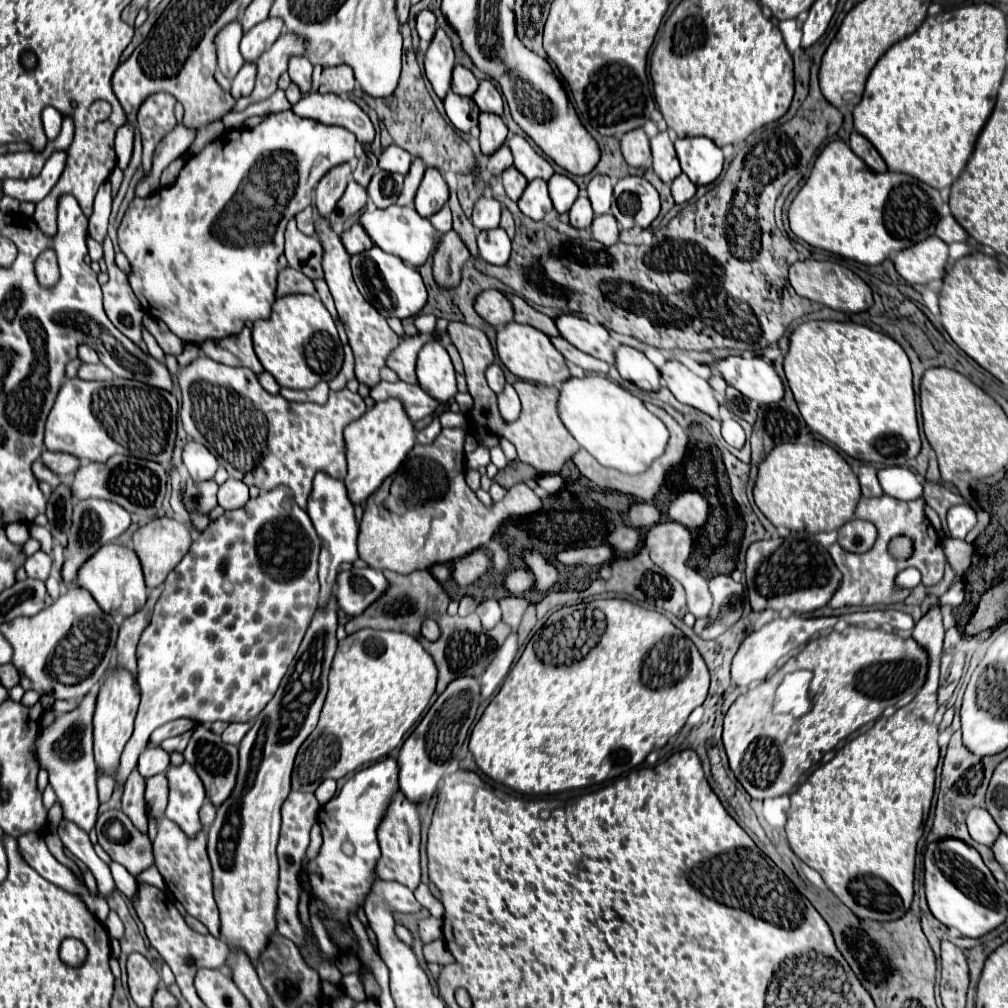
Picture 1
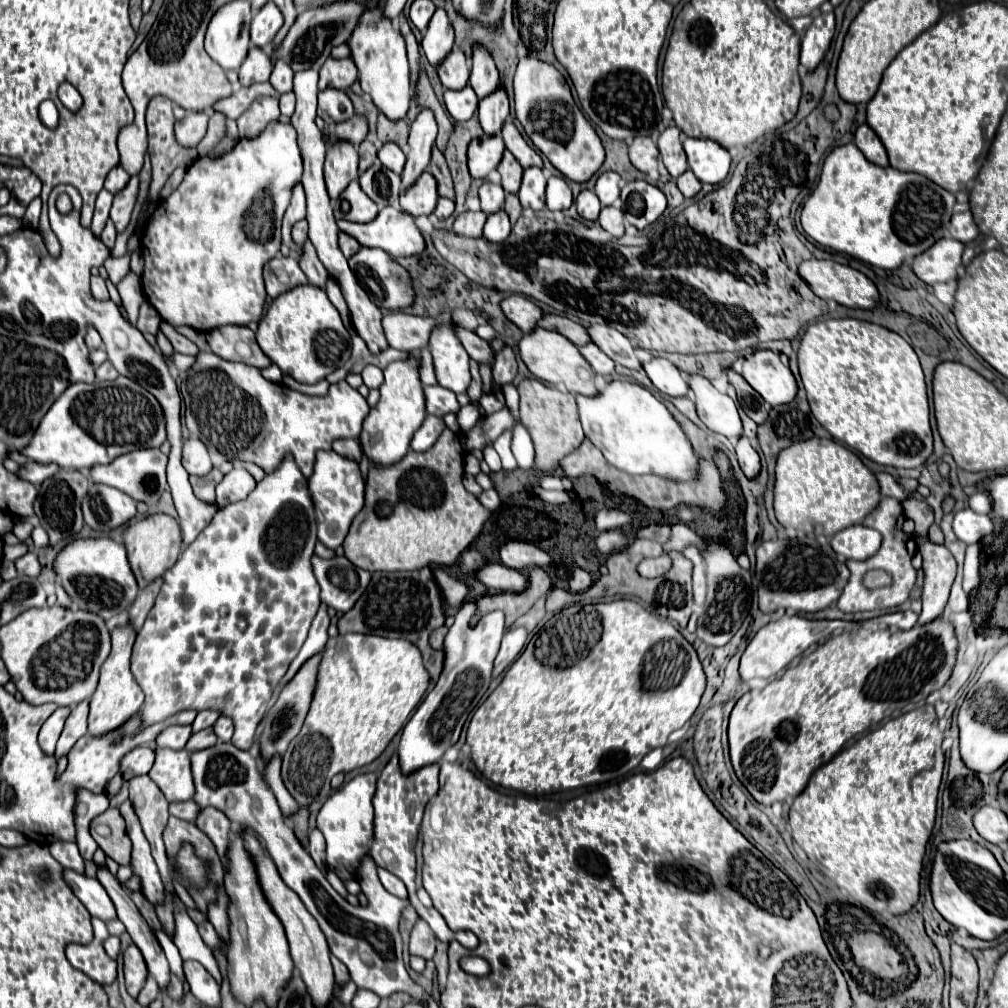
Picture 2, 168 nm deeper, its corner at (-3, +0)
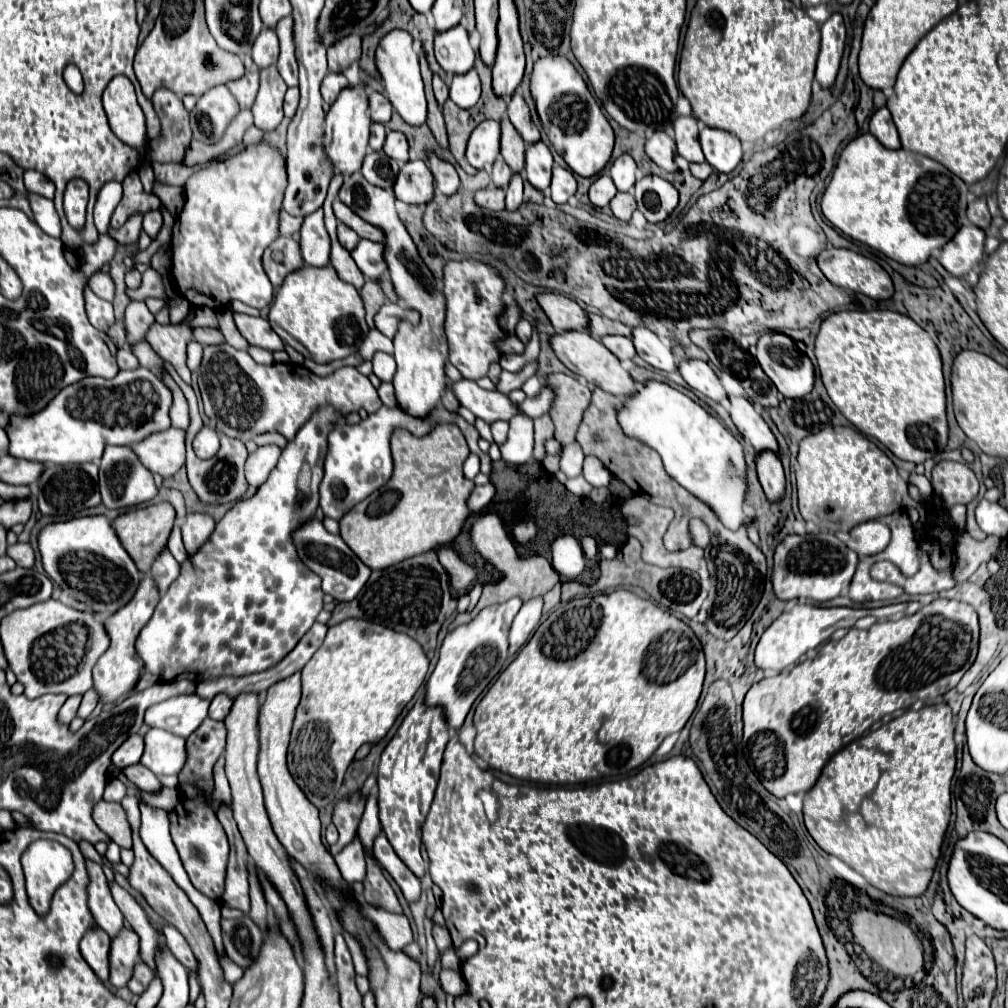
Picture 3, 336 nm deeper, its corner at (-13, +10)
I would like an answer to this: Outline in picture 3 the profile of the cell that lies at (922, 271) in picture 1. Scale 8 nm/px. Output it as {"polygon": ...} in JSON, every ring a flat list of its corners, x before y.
{"polygon":[[964,226,964,228,960,228,960,232,956,232,956,236,954,236,954,238,952,238,952,240,950,240,950,242,948,242,948,244,944,244,944,248,942,248,942,252,940,252,940,256,938,256,938,262,940,262,940,264,942,264,942,266,944,266,944,268,946,268,946,270,948,270,948,272,950,272,950,274,954,274,954,276,964,276,967,277,967,275,970,272,970,268,974,268,974,273,975,273,975,268,977,269,978,272,978,268,982,269,982,265,985,261,986,255,984,253,984,230,980,230,980,228,976,228,976,226]]}

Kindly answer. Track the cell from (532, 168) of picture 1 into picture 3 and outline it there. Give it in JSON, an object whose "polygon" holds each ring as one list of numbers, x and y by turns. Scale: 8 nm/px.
{"polygon":[[518,92,508,102,508,116,526,144,536,144,536,140,540,140,540,132,530,118,530,110]]}

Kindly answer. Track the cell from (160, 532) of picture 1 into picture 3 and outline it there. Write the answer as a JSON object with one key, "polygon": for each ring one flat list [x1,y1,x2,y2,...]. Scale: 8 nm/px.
{"polygon":[[168,502,152,504,148,508,140,508,140,510,130,510,130,512,116,518,116,522,114,522,116,534,118,534,120,542,122,542,122,546,126,548,126,552,136,562,140,572,148,574,154,560,156,560,156,556,160,556,160,552,166,548,170,532,174,528,174,520,176,520,176,510]]}

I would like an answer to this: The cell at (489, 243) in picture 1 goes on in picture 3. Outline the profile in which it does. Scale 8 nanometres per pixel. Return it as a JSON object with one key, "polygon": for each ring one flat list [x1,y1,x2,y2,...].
{"polygon":[[514,174,512,182,506,190,506,210,516,212,516,208,520,208,520,204,522,204,522,176]]}

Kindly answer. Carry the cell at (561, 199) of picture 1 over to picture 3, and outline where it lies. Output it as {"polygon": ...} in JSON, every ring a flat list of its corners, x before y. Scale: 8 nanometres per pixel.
{"polygon":[[554,166,550,192,552,192,552,200,556,204,568,202,568,198,576,194,576,178,574,178,574,174,570,170,562,168,562,166]]}

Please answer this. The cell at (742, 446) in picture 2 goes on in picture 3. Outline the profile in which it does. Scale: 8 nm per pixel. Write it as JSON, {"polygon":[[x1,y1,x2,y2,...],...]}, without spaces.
{"polygon":[[758,452,756,454,756,472,764,494,770,502,776,502,784,494,784,470,774,452]]}

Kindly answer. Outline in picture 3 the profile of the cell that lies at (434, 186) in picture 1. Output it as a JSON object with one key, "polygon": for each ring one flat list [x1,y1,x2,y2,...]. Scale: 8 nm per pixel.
{"polygon":[[414,160,404,164,396,178,394,192,396,198,406,204,428,204,434,198,434,180,426,162]]}

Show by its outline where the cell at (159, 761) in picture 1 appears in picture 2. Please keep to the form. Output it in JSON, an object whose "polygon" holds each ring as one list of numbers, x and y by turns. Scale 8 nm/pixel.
{"polygon":[[134,748,120,760,120,774,124,780,130,780,134,776,146,774,152,764,154,764,154,750]]}

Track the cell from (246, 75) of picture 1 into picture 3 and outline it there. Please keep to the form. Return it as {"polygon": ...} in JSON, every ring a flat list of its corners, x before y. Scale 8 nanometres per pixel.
{"polygon":[[264,28,252,46,254,64,258,68,268,68,268,66,276,64,278,54,280,54,280,46,278,46,276,32,270,28]]}

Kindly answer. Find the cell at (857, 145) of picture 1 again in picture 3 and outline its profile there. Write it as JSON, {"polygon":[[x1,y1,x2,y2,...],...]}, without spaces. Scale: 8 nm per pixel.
{"polygon":[[880,108,872,114,870,118,870,134,878,138,878,142,890,150,898,150,900,148,900,140,898,140,898,132,896,126,890,118,888,108]]}

